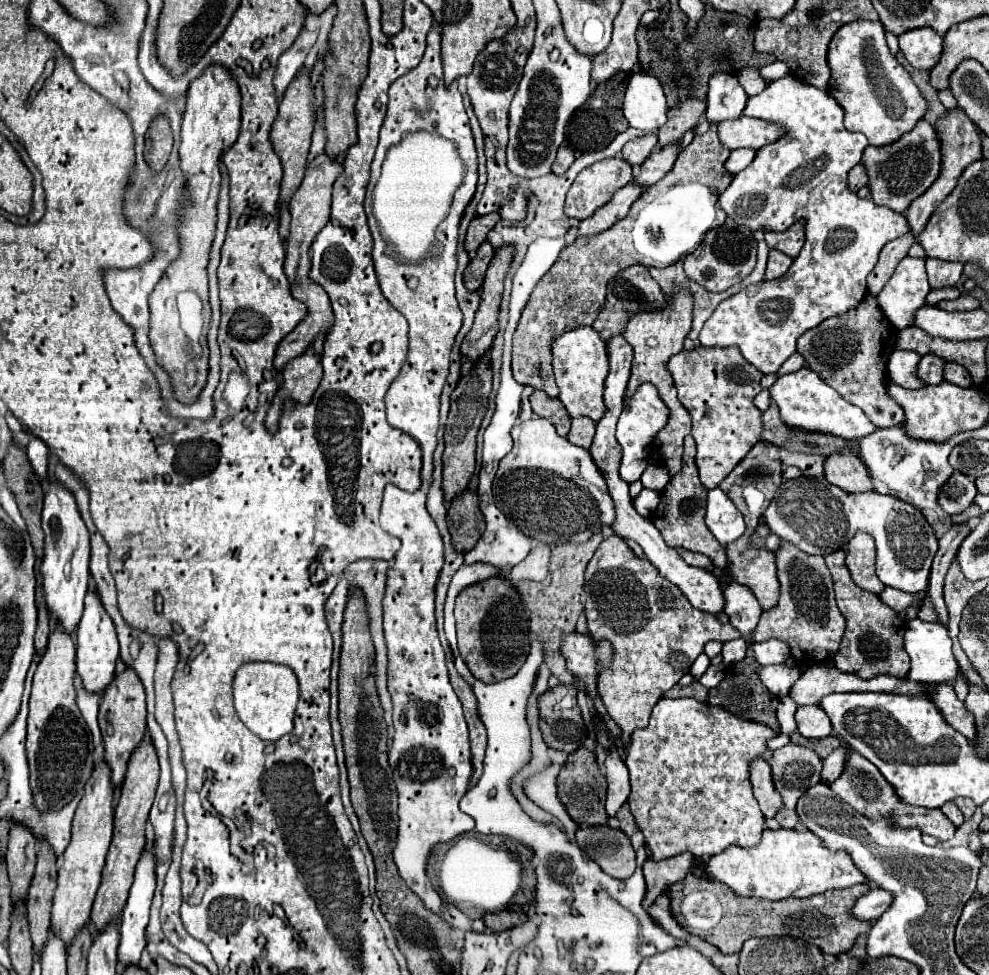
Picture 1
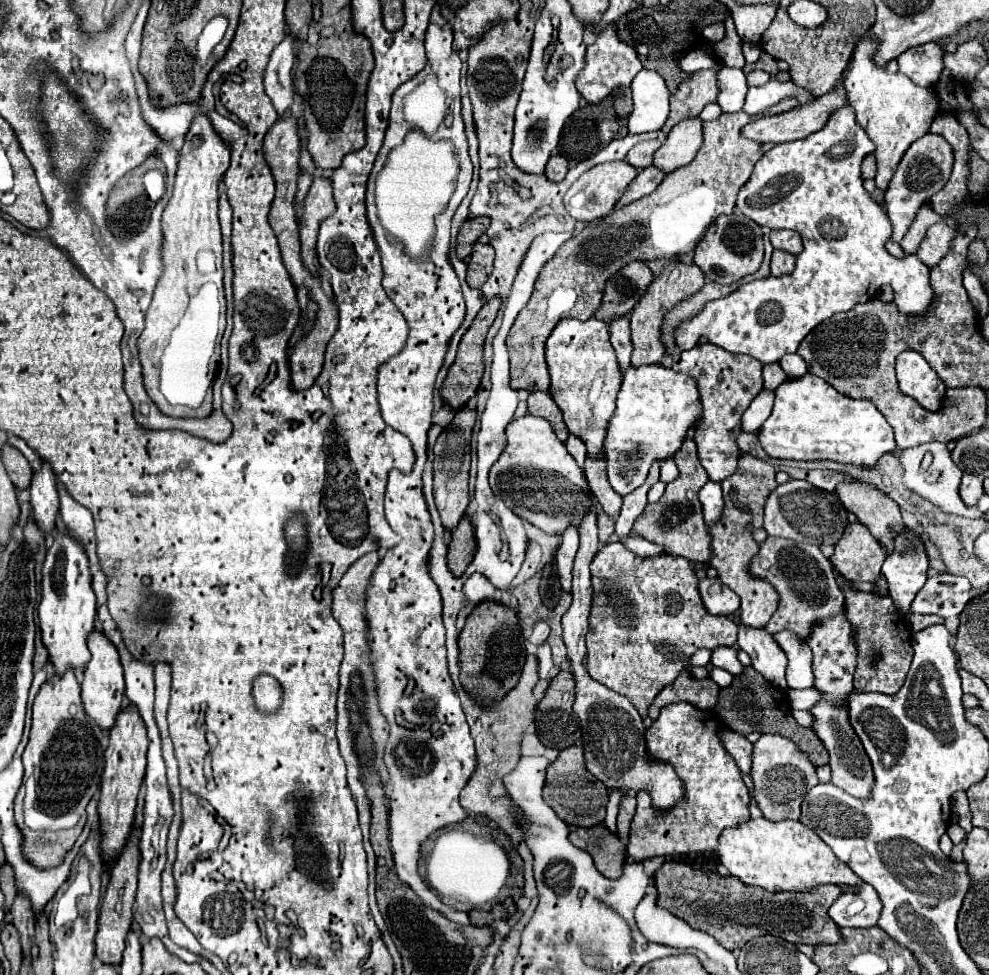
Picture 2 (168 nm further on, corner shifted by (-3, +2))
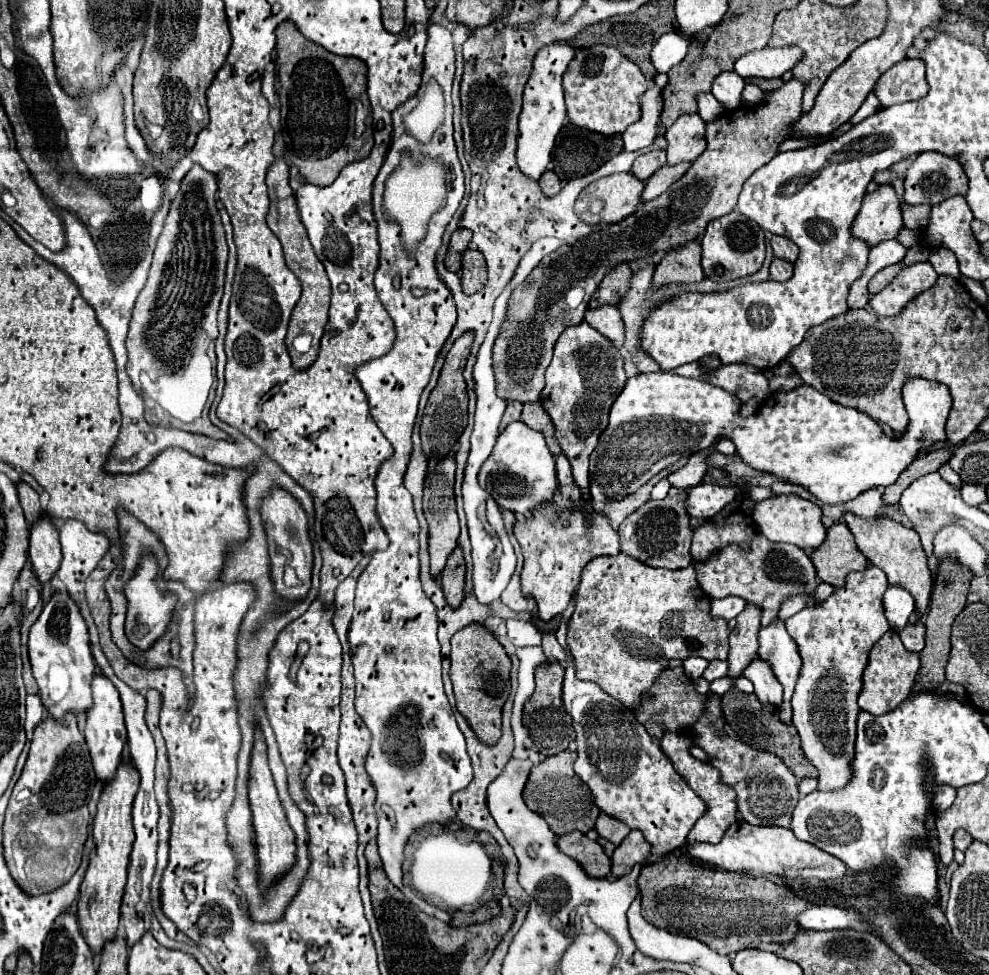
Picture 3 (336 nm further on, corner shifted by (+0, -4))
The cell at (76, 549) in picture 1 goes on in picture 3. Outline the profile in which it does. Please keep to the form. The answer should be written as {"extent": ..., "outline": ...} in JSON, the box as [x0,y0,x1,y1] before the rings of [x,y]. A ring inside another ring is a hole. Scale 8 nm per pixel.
{"extent":[28,593,94,721],"outline":[[[56,593],[42,609],[30,629],[28,657],[32,663],[32,675],[38,683],[38,695],[52,719],[64,721],[66,713],[78,715],[90,709],[94,659],[90,655],[88,627],[78,613],[76,603],[68,595]]]}

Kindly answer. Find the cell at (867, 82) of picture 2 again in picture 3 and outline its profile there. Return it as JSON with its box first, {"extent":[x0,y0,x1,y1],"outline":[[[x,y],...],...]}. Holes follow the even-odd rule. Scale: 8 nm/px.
{"extent":[850,185,904,247],"outline":[[[880,185],[872,195],[864,197],[850,231],[868,247],[874,247],[880,241],[896,239],[902,227],[904,223],[896,191],[890,185]]]}

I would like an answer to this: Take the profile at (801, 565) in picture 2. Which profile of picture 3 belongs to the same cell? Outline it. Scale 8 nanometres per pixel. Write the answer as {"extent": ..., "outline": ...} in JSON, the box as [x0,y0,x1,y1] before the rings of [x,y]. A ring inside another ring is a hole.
{"extent":[692,533,818,625],"outline":[[[760,533],[754,535],[748,549],[740,549],[740,545],[734,543],[704,561],[692,559],[692,567],[696,569],[696,579],[708,597],[722,599],[736,595],[754,603],[762,609],[762,625],[778,617],[778,609],[784,599],[792,595],[812,595],[818,585],[814,565],[800,547],[772,543]]]}

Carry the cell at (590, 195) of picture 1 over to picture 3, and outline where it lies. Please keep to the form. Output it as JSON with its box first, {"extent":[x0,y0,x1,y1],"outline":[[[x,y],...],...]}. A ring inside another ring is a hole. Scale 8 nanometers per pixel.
{"extent":[576,173,644,225],"outline":[[[614,173],[614,175],[602,177],[602,179],[590,183],[580,193],[580,197],[576,201],[576,213],[584,223],[590,223],[590,225],[618,223],[638,209],[638,205],[642,203],[642,199],[640,199],[642,191],[644,191],[644,181],[636,179],[632,173]]]}

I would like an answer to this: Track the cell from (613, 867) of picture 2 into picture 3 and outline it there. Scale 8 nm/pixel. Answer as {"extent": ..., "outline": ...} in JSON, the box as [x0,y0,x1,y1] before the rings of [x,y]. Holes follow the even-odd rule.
{"extent":[556,831,610,879],"outline":[[[572,831],[556,841],[558,849],[580,863],[580,867],[596,879],[604,879],[610,875],[610,857],[606,857],[604,849],[598,845],[598,841],[588,839],[584,833]]]}

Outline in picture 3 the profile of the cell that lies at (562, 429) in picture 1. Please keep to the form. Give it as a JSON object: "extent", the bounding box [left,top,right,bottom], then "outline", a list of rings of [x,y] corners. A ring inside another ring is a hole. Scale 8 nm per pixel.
{"extent":[522,403,562,457],"outline":[[[526,403],[526,405],[524,405],[524,411],[522,411],[522,421],[524,421],[528,427],[540,431],[540,433],[546,437],[548,449],[550,449],[550,453],[552,453],[554,457],[558,457],[558,455],[562,453],[562,451],[560,451],[560,445],[558,445],[558,441],[556,441],[556,437],[554,437],[552,421],[550,421],[548,413],[542,409],[540,403]]]}

